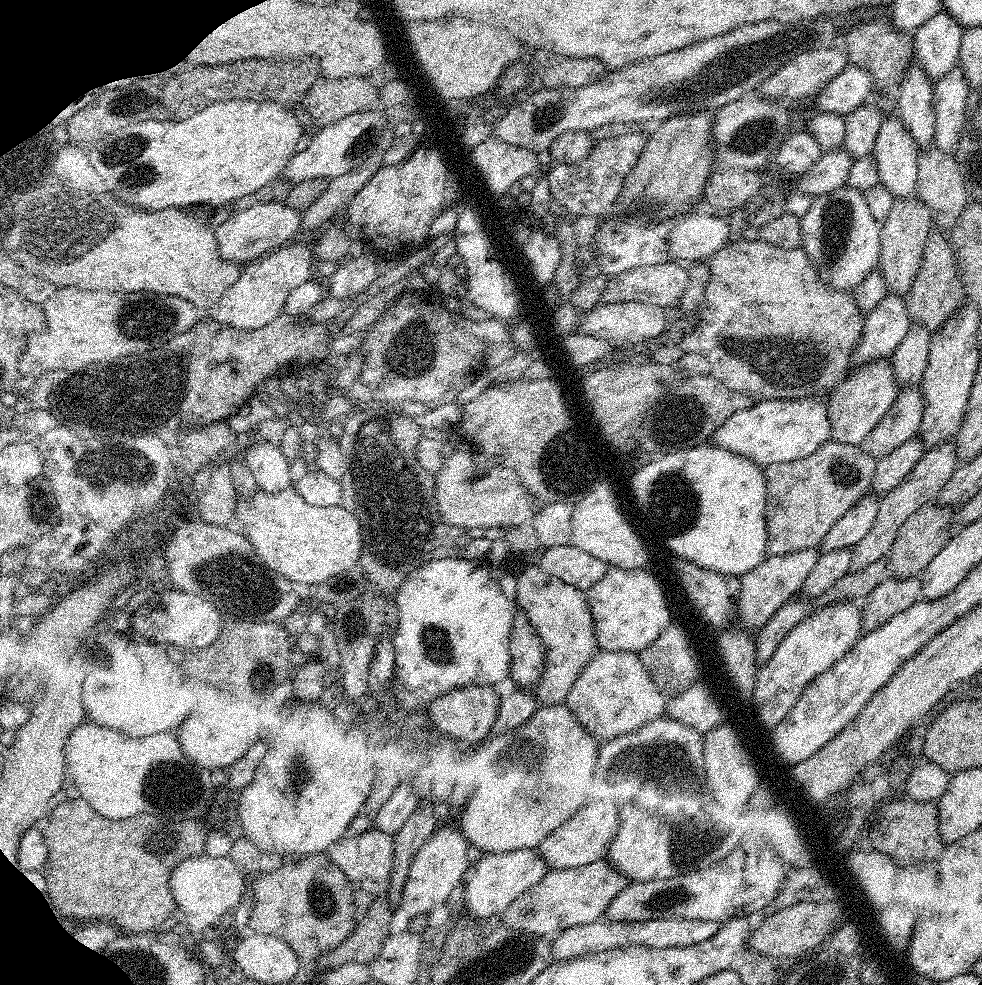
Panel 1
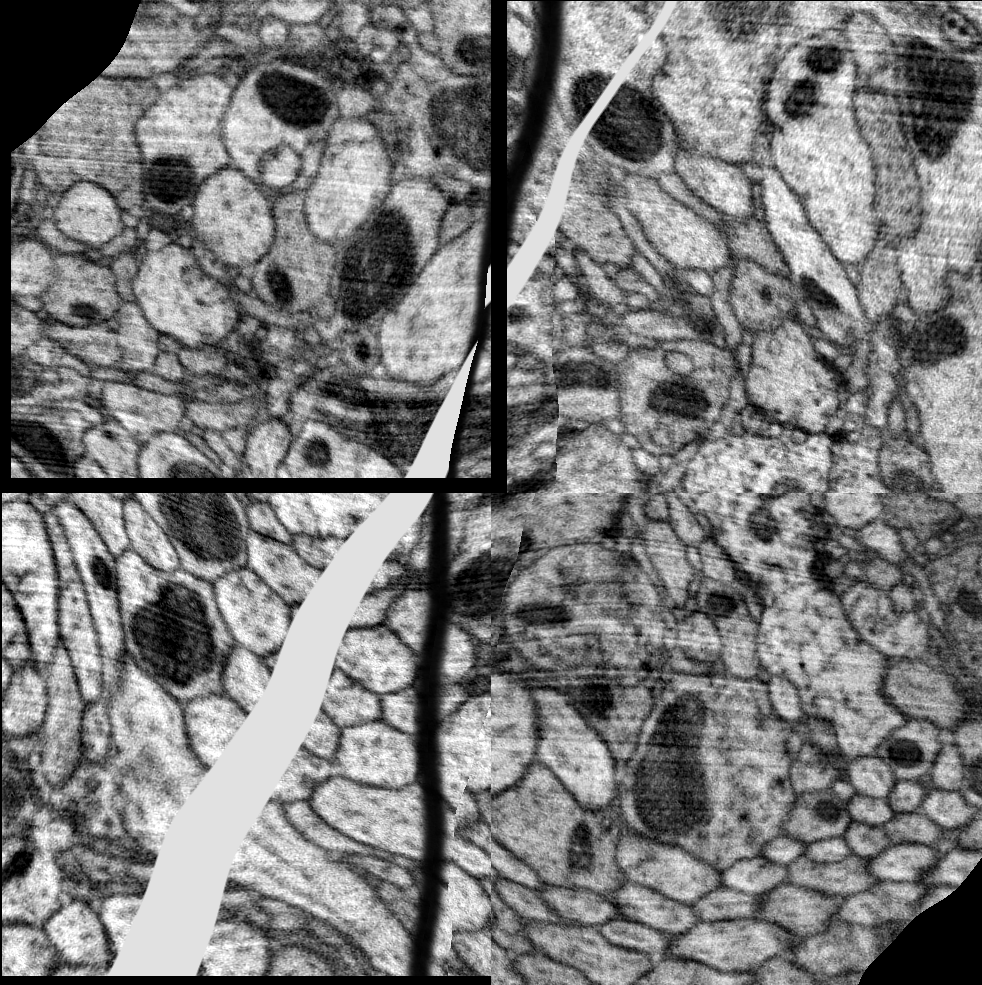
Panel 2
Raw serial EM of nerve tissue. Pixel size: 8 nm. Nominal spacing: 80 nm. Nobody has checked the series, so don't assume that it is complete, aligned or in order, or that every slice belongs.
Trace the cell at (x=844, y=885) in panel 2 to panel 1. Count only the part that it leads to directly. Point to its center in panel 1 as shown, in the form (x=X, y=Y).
(x=903, y=238)

